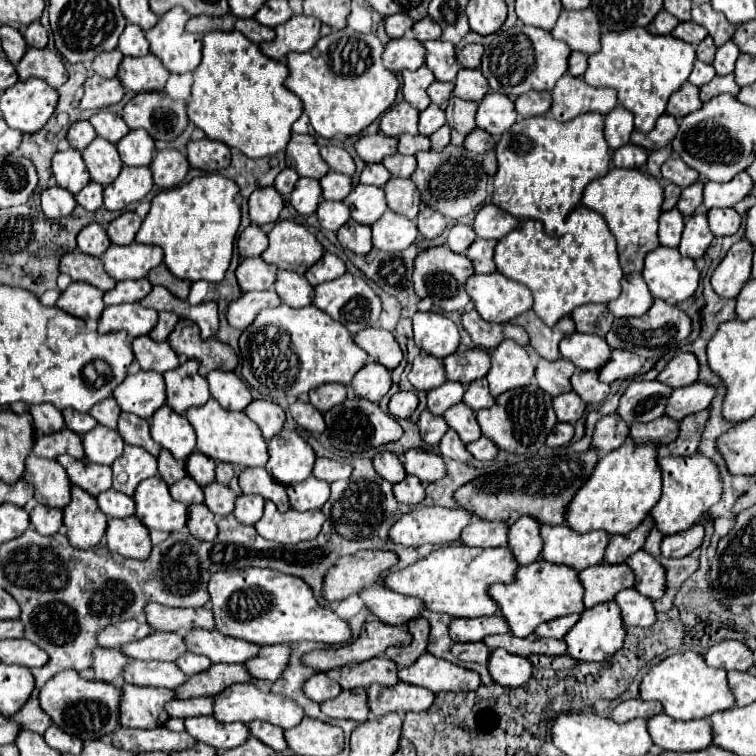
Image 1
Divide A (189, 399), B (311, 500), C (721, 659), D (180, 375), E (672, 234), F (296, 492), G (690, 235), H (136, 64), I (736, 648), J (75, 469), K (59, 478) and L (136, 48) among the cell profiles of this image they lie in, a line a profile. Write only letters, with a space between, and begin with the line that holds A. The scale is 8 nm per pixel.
A D
B F
C I
E
G
H
J
K
L

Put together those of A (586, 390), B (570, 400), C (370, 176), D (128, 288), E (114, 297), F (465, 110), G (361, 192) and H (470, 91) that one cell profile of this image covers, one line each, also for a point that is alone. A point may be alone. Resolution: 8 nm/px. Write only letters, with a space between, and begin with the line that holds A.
A
B
C
D E
F
G
H

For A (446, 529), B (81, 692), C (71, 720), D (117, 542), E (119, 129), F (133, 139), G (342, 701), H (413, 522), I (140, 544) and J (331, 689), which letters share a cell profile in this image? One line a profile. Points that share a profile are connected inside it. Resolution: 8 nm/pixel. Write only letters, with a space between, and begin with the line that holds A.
A H
B C
D I
E
F
G
J

